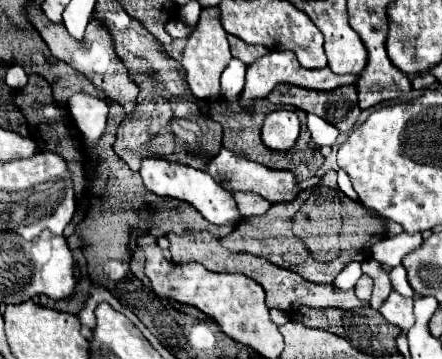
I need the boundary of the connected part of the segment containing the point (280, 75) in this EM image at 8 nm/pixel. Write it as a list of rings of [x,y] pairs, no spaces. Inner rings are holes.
[[[285,50],[285,52],[269,52],[265,54],[261,60],[253,62],[249,68],[247,68],[247,84],[245,84],[245,96],[241,96],[239,104],[243,106],[249,106],[253,100],[259,100],[259,98],[267,98],[267,94],[273,90],[273,86],[277,84],[295,84],[295,86],[301,86],[301,88],[315,88],[315,90],[335,90],[339,86],[345,86],[345,84],[355,84],[357,82],[357,74],[333,74],[329,68],[321,68],[321,70],[307,70],[307,68],[301,68],[297,56],[293,56],[293,52]]]

